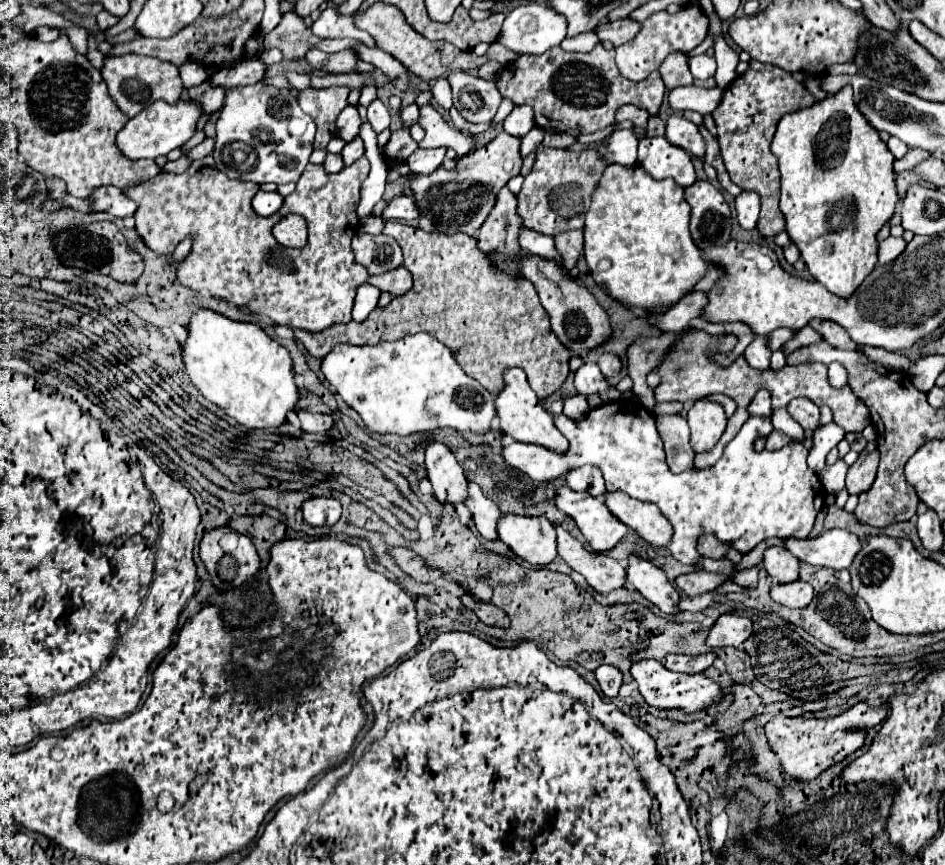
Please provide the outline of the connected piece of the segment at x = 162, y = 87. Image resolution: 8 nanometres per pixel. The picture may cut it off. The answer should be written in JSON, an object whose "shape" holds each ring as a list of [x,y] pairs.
{"shape":[[[122,55],[122,57],[106,57],[102,77],[108,85],[110,97],[116,101],[116,105],[128,115],[134,117],[138,115],[148,103],[152,101],[166,101],[166,103],[176,103],[180,101],[180,95],[184,91],[184,83],[180,79],[180,71],[176,65],[168,61],[160,61],[156,57],[144,57],[144,55]]]}

